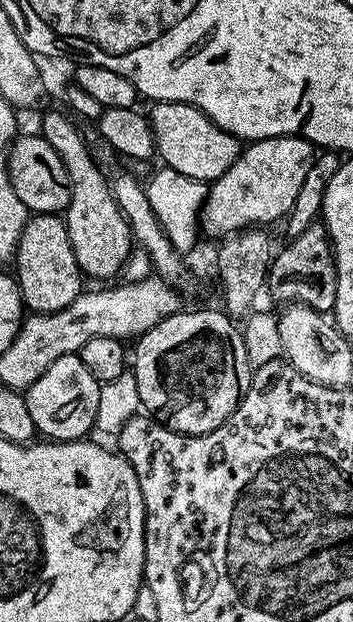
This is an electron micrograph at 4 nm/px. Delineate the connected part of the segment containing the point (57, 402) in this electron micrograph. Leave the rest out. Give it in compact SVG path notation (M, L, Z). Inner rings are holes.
M77 354L59 356L35 380L25 394L25 403L31 412L31 420L35 420L37 430L46 439L59 442L76 442L84 439L88 430L95 427L95 412L99 410L99 392L101 383L83 368L83 360Z

